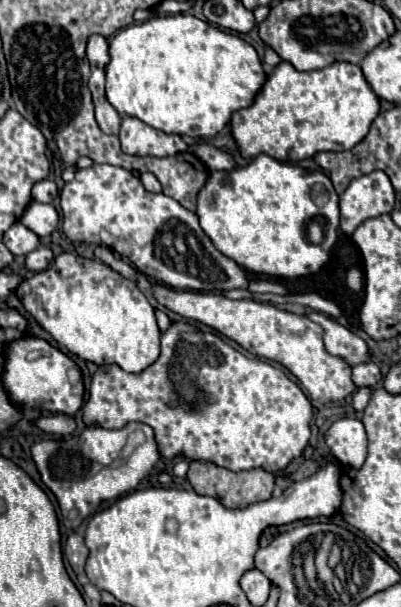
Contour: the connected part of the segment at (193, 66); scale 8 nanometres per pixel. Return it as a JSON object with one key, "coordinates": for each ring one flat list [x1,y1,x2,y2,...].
{"coordinates":[[156,16,120,30,110,40,110,62,106,66,106,98,120,116,132,116,156,130,178,136,214,136,236,110,250,106,266,74,256,50,238,34,222,32,216,26,192,16]]}

